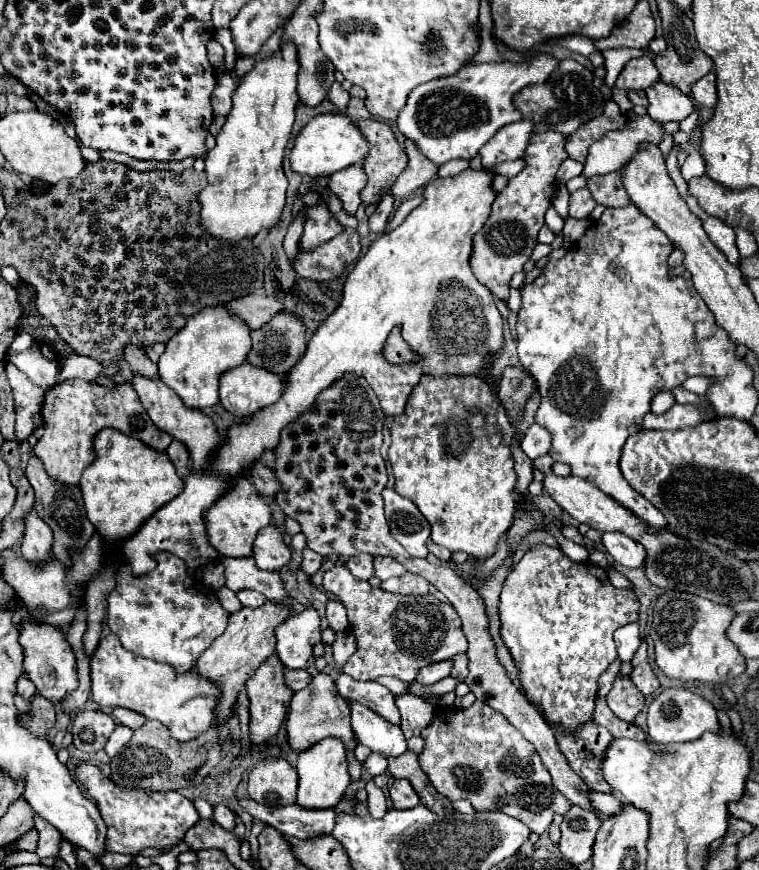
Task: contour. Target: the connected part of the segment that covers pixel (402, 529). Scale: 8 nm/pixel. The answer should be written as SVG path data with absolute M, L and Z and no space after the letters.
M392 487L382 491L384 497L384 511L390 525L394 539L412 555L412 557L426 557L426 541L430 537L430 525L426 517L418 511L418 507L410 501L400 497Z

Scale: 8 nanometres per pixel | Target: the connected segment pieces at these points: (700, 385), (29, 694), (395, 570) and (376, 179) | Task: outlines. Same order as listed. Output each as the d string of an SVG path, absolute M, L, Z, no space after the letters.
M688 377L684 383L682 383L684 389L692 391L692 393L698 393L698 395L704 395L706 389L710 387L710 379L708 377Z
M20 677L20 679L18 679L18 695L24 697L26 701L30 701L30 699L34 697L34 693L36 693L34 683L30 683L26 677Z
M376 557L374 559L374 569L376 569L376 577L378 579L390 579L390 577L396 577L396 575L402 575L406 569L396 563L396 559L392 557Z
M362 119L356 125L370 145L368 159L364 159L364 173L368 183L360 193L360 199L366 205L376 205L384 193L390 193L394 179L406 169L408 157L400 149L392 129L386 123L376 119Z

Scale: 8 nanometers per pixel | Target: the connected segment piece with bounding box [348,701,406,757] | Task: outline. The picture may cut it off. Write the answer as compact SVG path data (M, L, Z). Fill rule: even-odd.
M348 701L350 705L350 719L352 719L352 731L358 739L358 743L370 747L376 753L398 757L406 751L406 739L400 727L388 723L380 715L376 715L372 709Z

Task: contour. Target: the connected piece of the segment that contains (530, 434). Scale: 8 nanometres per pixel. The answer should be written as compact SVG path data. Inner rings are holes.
M534 423L534 425L530 425L528 431L524 433L520 447L522 447L522 451L534 461L536 457L542 457L544 453L548 453L550 433L544 431L544 427L540 427L540 425Z

